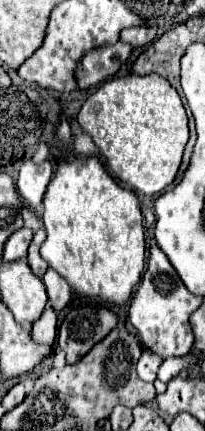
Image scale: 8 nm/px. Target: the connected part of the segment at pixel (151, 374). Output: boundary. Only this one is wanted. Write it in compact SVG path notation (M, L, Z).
M144 350L141 358L136 364L136 372L142 380L154 382L157 378L157 371L163 359L158 354L149 350Z

